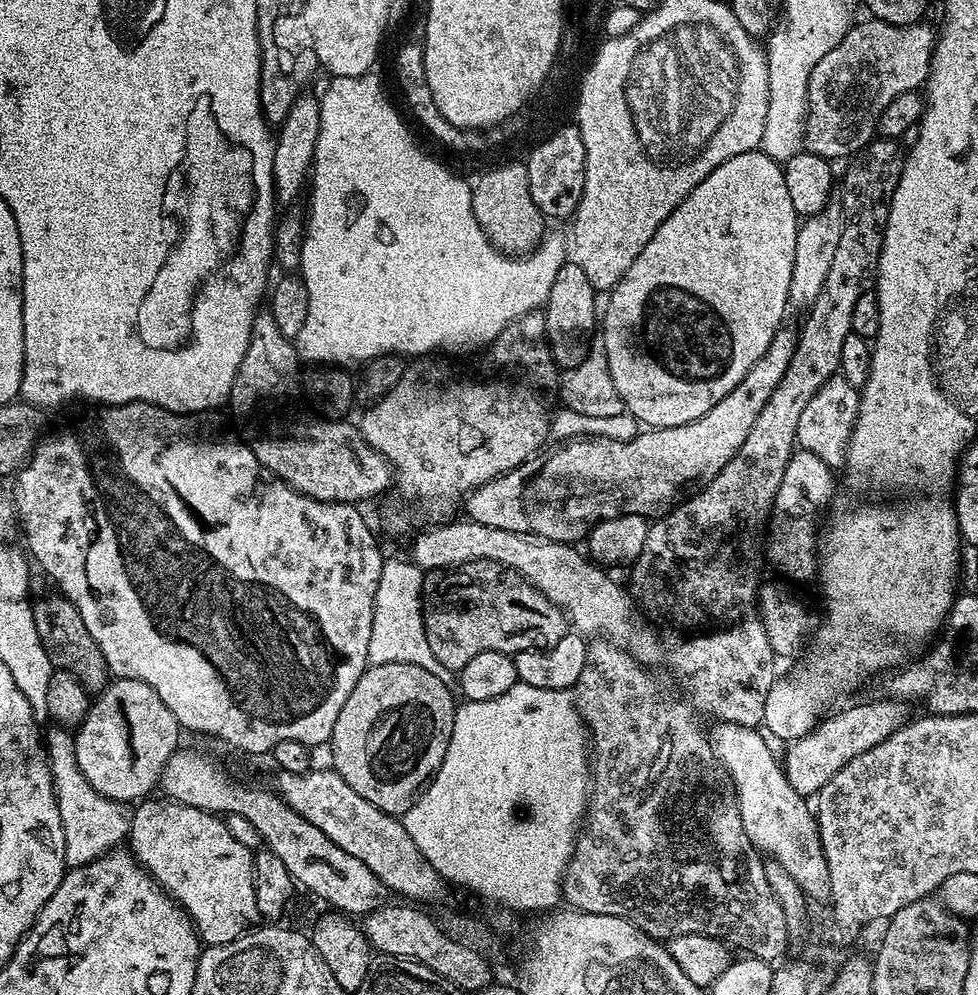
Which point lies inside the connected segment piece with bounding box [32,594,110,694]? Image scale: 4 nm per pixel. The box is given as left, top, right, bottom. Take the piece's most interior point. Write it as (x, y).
(64, 636)

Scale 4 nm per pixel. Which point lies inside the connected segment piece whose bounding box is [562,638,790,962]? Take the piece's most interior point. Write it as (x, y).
(663, 846)

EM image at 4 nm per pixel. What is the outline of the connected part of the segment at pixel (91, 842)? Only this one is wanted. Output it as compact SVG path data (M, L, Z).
M54 724L51 725L51 727L52 728L49 730L49 732L47 729L47 732L45 733L44 737L45 737L45 747L48 750L48 764L51 766L51 776L52 776L52 781L54 782L54 790L55 790L56 801L58 802L59 814L62 815L64 860L69 867L86 865L89 864L91 861L97 860L97 858L99 858L100 856L104 856L105 853L107 853L108 851L113 851L118 845L121 845L118 843L120 843L123 839L124 841L127 839L127 836L131 833L131 829L132 829L133 809L131 808L131 805L129 803L126 803L125 801L108 799L104 795L98 794L98 792L95 791L90 786L89 782L85 778L85 775L82 774L82 770L80 770L78 766L75 735L61 725Z

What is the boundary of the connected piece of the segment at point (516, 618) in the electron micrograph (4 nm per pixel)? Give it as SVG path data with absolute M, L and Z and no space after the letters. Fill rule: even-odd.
M475 560L474 562L466 562L459 570L440 570L435 573L433 578L425 579L423 584L423 615L424 628L426 638L429 640L430 648L434 652L434 658L442 663L444 667L458 670L462 666L466 666L466 662L470 662L470 658L474 658L474 654L482 654L483 652L506 652L515 654L522 650L530 650L531 648L549 648L558 642L562 642L562 638L568 631L570 625L564 619L564 613L558 606L554 606L554 602L550 602L534 587L534 585L523 578L514 570L510 570L506 566L502 566L498 562L490 562L489 560Z

